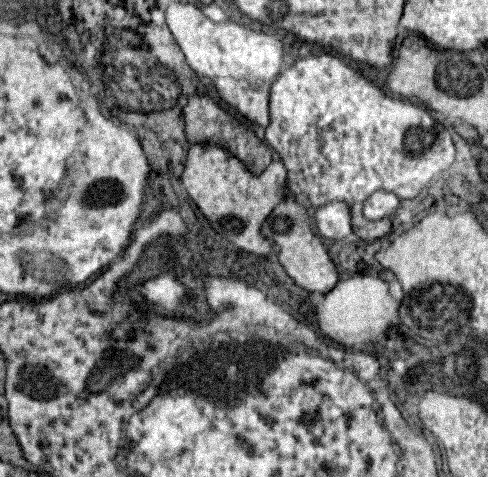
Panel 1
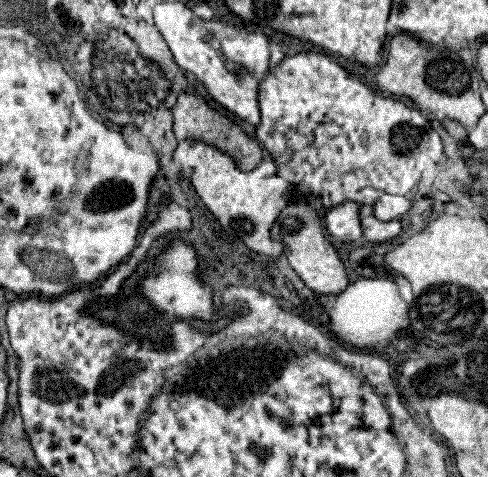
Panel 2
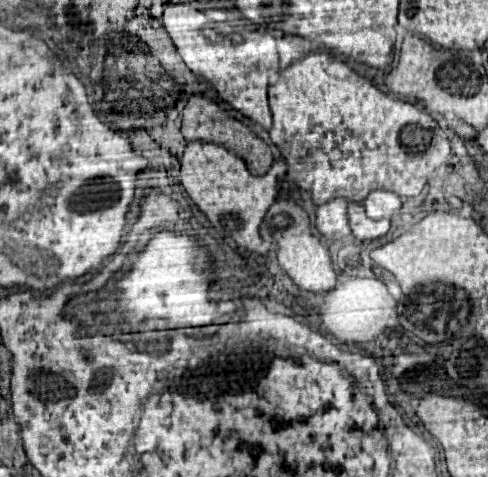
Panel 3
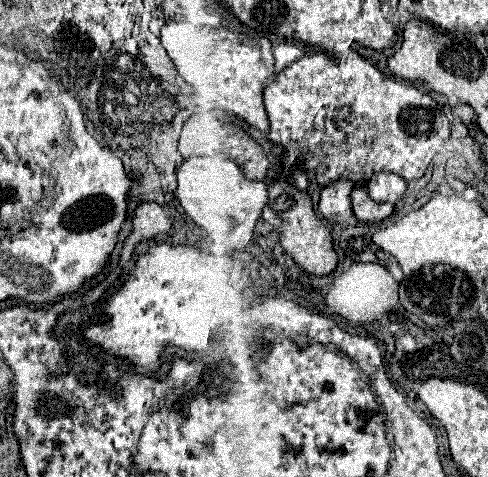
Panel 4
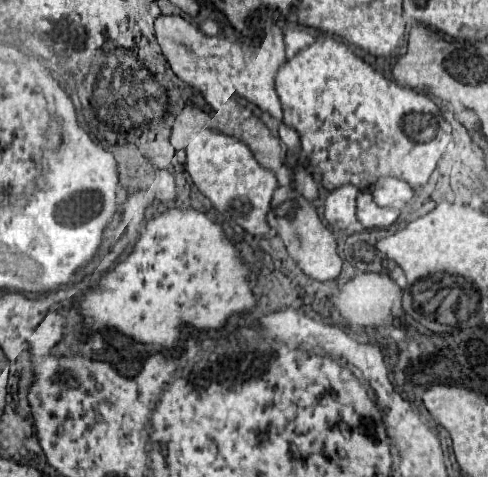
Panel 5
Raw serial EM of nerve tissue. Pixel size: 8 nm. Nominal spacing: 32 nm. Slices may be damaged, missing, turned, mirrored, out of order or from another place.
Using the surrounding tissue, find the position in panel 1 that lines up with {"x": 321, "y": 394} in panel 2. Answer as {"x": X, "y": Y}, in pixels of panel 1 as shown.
{"x": 310, "y": 392}

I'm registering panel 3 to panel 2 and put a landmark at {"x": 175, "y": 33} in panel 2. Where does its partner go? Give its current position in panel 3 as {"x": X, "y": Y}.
{"x": 186, "y": 35}

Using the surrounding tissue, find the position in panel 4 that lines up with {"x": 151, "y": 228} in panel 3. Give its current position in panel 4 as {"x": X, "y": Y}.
{"x": 148, "y": 245}

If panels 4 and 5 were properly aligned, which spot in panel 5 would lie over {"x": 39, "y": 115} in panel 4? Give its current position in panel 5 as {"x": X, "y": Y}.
{"x": 34, "y": 109}

